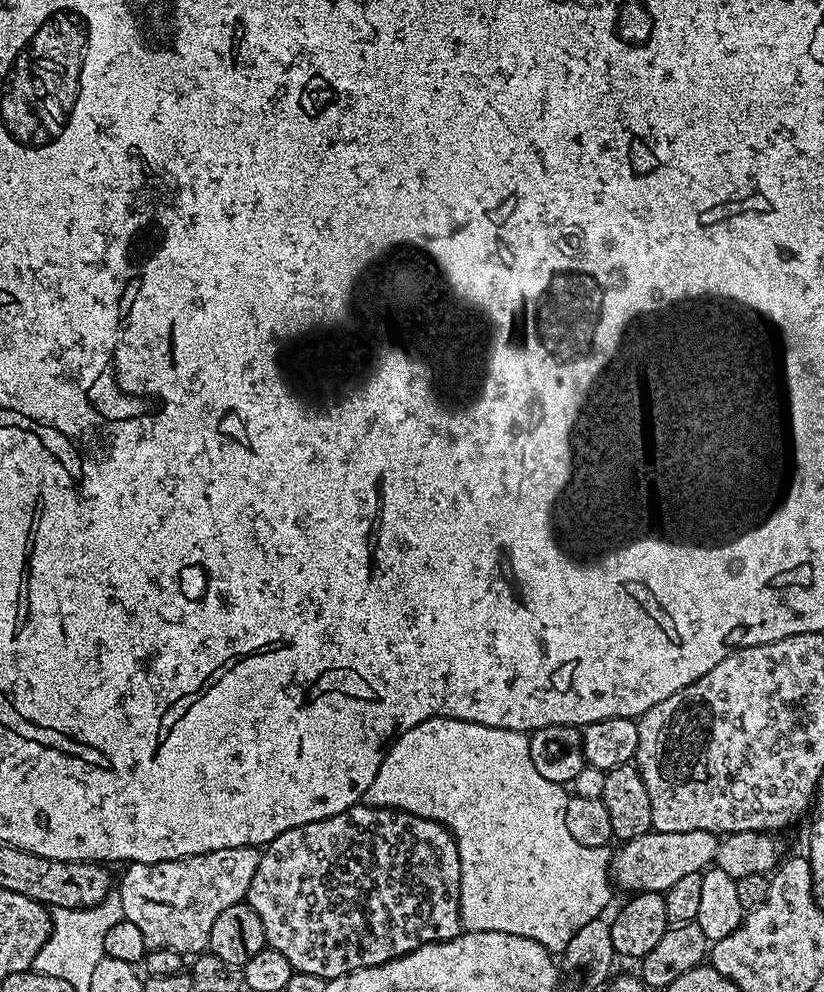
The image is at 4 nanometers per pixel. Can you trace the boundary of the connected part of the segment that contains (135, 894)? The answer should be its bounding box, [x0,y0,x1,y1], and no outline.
[118,846,259,956]

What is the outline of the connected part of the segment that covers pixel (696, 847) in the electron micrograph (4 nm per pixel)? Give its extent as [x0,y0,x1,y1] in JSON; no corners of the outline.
[610,830,718,893]

